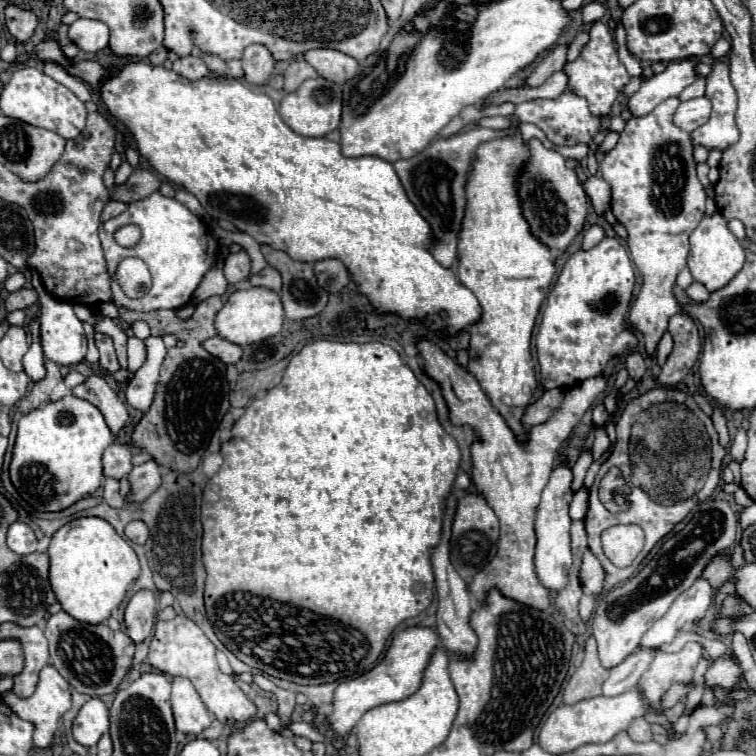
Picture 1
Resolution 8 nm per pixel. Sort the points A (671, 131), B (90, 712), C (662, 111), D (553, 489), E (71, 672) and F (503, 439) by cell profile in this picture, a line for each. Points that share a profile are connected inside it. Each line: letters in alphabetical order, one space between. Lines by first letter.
A C
B
D
E
F

